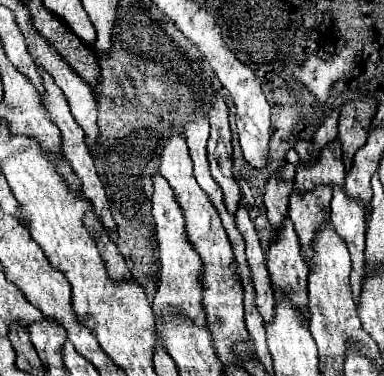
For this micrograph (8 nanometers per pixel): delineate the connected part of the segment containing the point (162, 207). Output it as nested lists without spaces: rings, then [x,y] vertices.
[[[155,173],[151,177],[153,181],[153,197],[151,197],[151,215],[157,225],[157,243],[159,243],[159,289],[153,297],[153,311],[163,313],[171,309],[179,309],[187,317],[193,317],[197,325],[205,321],[205,309],[201,305],[201,257],[197,257],[197,251],[189,245],[185,237],[185,215],[181,213],[181,205],[177,205],[177,199],[173,197],[173,189],[169,189],[169,183],[161,173]]]

